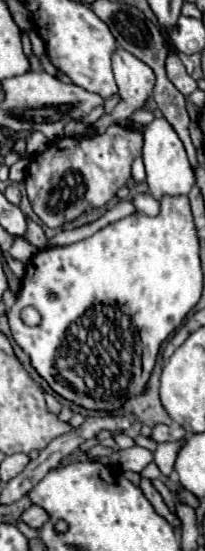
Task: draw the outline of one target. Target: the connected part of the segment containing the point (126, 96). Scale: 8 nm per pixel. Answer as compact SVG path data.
M121 47L113 55L113 75L119 87L121 101L117 103L113 113L103 115L93 125L97 133L103 133L111 123L123 123L123 119L129 119L135 111L143 109L153 95L155 75L151 67L147 67L143 61Z

